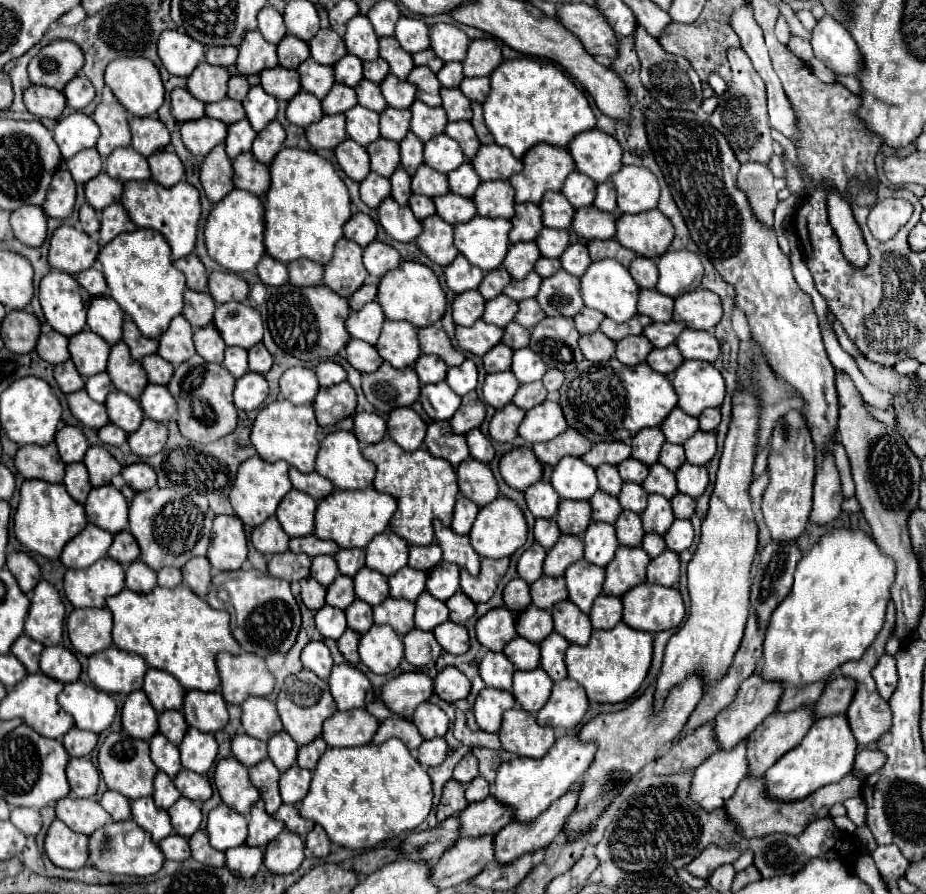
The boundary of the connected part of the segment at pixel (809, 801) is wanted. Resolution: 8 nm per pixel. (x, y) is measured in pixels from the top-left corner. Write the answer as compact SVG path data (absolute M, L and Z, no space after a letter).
M850 773L842 781L818 789L818 793L812 793L810 797L806 797L806 801L788 801L788 803L784 803L784 801L770 801L766 797L764 777L758 777L758 781L742 779L736 793L726 803L726 811L738 823L738 827L742 829L742 833L746 837L762 837L762 835L768 835L768 833L800 835L808 827L808 823L812 823L814 819L826 817L832 805L842 803L842 801L852 799L852 797L858 797L860 791L862 791L860 787L862 787L862 779L856 777L854 773Z

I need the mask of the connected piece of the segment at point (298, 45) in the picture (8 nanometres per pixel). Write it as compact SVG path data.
M286 35L280 43L278 43L278 63L286 69L296 69L302 61L306 61L310 57L310 49L308 49L308 43L298 39L298 37L292 37L292 35Z

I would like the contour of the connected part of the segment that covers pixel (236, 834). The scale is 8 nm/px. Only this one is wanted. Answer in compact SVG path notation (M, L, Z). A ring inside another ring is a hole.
M218 805L208 813L206 833L210 837L210 845L218 851L226 851L230 847L238 847L246 841L246 817L236 813L226 805Z

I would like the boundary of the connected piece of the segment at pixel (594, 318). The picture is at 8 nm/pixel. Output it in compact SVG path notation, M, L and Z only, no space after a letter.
M584 307L580 313L574 315L574 323L576 323L576 329L580 335L586 335L586 333L594 333L600 323L602 323L604 315L600 311L594 311L594 309L588 309Z

